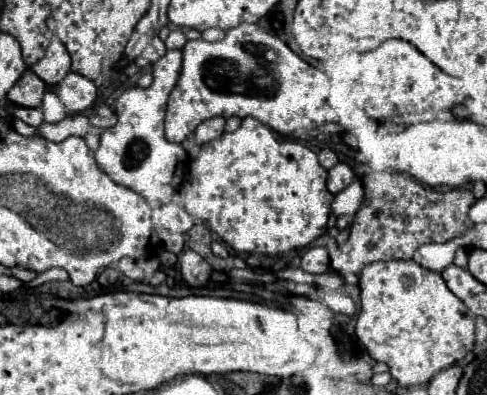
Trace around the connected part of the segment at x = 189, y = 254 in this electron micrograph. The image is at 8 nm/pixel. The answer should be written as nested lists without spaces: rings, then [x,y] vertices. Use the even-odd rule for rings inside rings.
[[[186,247],[186,251],[182,251],[180,255],[180,273],[182,279],[190,285],[190,287],[202,287],[208,283],[210,279],[210,271],[212,267],[192,249]]]

